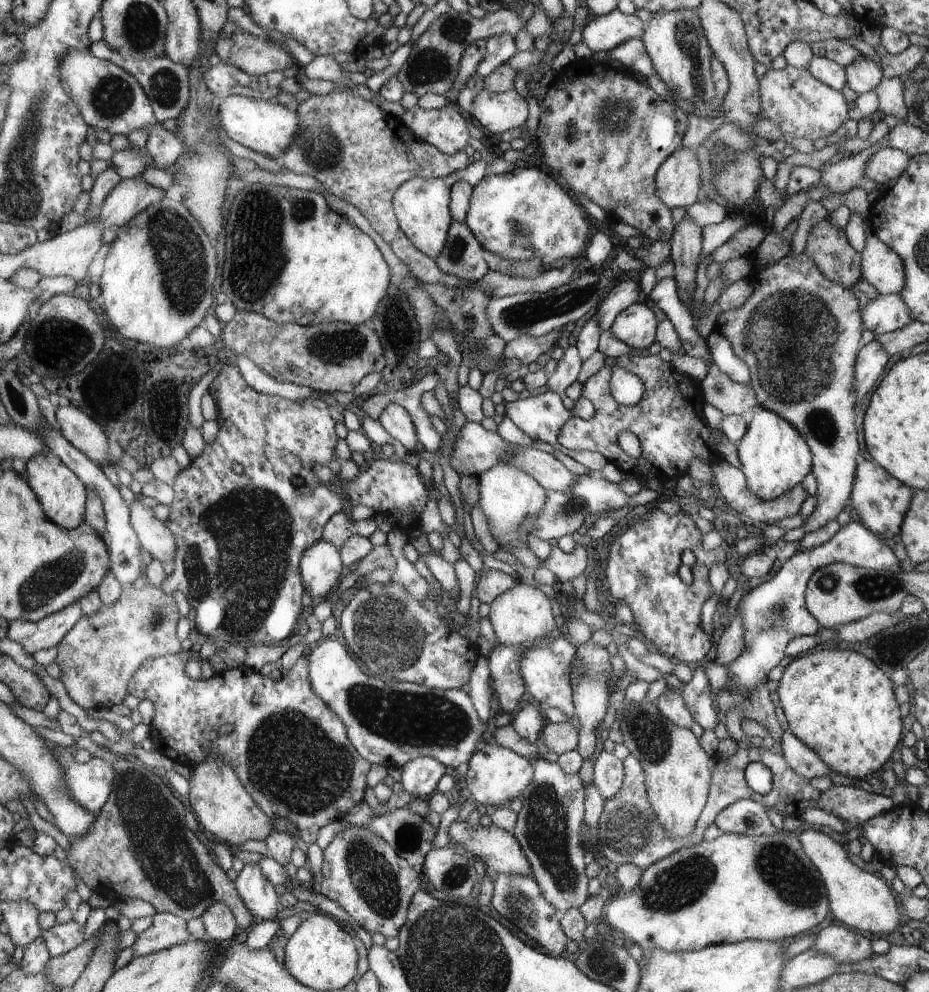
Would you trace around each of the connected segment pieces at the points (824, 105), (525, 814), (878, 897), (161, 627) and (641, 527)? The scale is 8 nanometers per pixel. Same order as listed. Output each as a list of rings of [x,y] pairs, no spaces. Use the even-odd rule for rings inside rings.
[[[787,65],[784,69],[767,69],[766,74],[759,78],[760,96],[763,101],[762,118],[774,122],[784,134],[814,141],[816,138],[831,136],[849,119],[850,107],[842,91],[812,76],[808,68]]]
[[[538,759],[535,765],[534,782],[522,796],[522,808],[517,813],[517,821],[513,830],[516,840],[523,847],[524,856],[528,857],[531,863],[532,876],[539,883],[548,904],[555,906],[562,914],[571,909],[578,909],[588,898],[588,877],[584,872],[586,868],[586,858],[589,854],[584,852],[582,856],[582,846],[580,846],[580,830],[584,822],[584,784],[577,774],[566,774],[558,763]]]
[[[807,829],[796,834],[803,844],[803,851],[810,857],[812,864],[819,869],[824,884],[828,887],[828,900],[836,922],[870,934],[892,934],[905,924],[906,918],[900,914],[896,896],[888,883],[879,874],[867,873],[849,858],[849,852],[828,834],[814,829]]]
[[[145,581],[138,585],[136,582],[134,588],[131,584],[124,587],[116,604],[101,606],[94,616],[83,616],[57,645],[58,656],[55,661],[61,668],[61,681],[68,696],[86,710],[90,707],[110,708],[114,704],[122,703],[127,695],[128,684],[148,658],[178,654],[185,649],[187,645],[181,643],[176,636],[180,617],[172,593],[164,593]]]
[[[654,507],[650,514],[648,512],[646,520],[640,519],[630,526],[613,540],[608,549],[609,556],[599,570],[600,577],[608,586],[609,598],[613,600],[611,608],[629,606],[634,622],[659,653],[688,664],[704,660],[712,650],[712,642],[702,630],[700,612],[704,602],[714,594],[708,574],[712,566],[725,562],[724,549],[720,546],[704,550],[702,532],[696,528],[688,513],[679,510],[674,514],[665,514]],[[684,550],[690,550],[696,558],[696,564],[691,569],[694,578],[691,584],[681,583],[678,575]],[[690,622],[698,626],[684,626]]]

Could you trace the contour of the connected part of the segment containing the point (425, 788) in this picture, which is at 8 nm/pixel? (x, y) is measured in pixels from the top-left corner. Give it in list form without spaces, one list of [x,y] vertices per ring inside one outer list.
[[[418,757],[402,767],[402,786],[418,799],[425,799],[436,790],[438,780],[446,774],[446,768],[432,757]]]

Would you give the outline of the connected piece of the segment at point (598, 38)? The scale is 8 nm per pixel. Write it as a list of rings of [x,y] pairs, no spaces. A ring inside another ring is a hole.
[[[617,8],[592,19],[581,32],[581,41],[594,56],[624,43],[624,40],[642,38],[646,24],[636,15],[625,15]]]

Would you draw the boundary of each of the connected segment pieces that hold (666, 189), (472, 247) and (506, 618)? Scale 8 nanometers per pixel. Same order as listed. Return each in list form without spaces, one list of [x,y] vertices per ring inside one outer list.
[[[676,149],[655,176],[660,200],[672,210],[691,207],[699,199],[701,174],[695,149]]]
[[[464,221],[452,222],[447,238],[446,246],[436,258],[442,272],[474,282],[491,271],[483,245]]]
[[[525,583],[515,584],[510,590],[497,596],[489,605],[488,618],[496,634],[496,643],[505,645],[535,643],[538,639],[546,638],[550,630],[556,628],[552,608],[550,608],[550,598],[546,598],[546,594],[542,594],[534,586]]]

